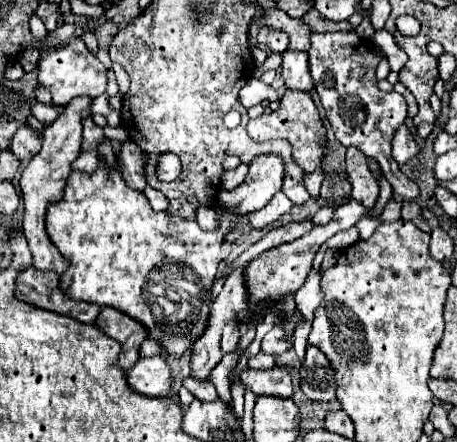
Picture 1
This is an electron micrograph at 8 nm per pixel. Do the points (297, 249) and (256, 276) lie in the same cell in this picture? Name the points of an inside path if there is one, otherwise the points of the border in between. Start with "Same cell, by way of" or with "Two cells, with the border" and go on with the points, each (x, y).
Same cell, by way of (277, 257)

